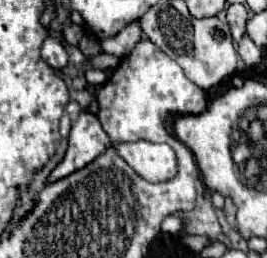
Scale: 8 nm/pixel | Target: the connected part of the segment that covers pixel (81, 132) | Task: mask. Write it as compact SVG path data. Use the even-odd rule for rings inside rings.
M86 110L80 112L78 120L72 124L70 136L68 136L68 150L64 160L52 170L46 182L56 182L74 170L84 168L90 164L106 146L110 144L106 132L100 126L98 116L88 114Z

